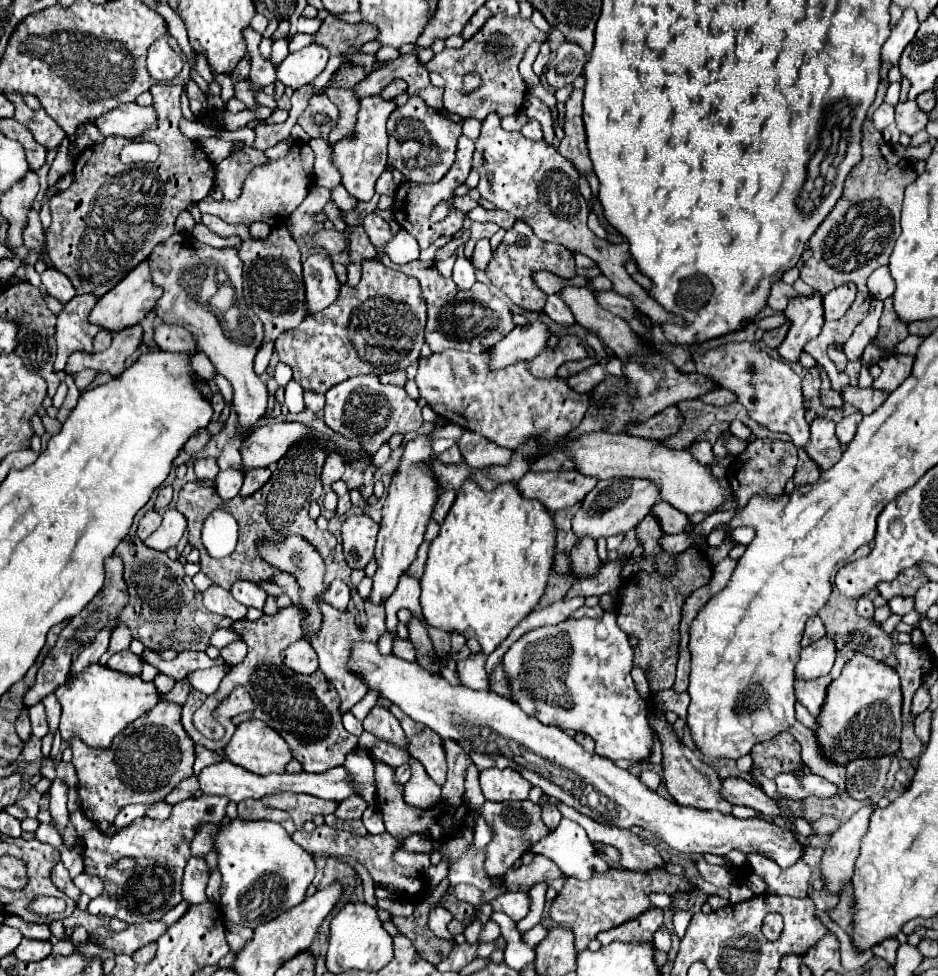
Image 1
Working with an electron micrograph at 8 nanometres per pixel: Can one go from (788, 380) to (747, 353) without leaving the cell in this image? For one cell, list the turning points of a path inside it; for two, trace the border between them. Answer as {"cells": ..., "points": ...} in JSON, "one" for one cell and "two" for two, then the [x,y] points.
{"cells":"one","points":[[773,370]]}

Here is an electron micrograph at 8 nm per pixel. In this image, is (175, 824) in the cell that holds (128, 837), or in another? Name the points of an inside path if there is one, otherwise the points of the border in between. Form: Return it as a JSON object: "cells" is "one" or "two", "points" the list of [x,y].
{"cells":"one","points":[[137,833]]}

